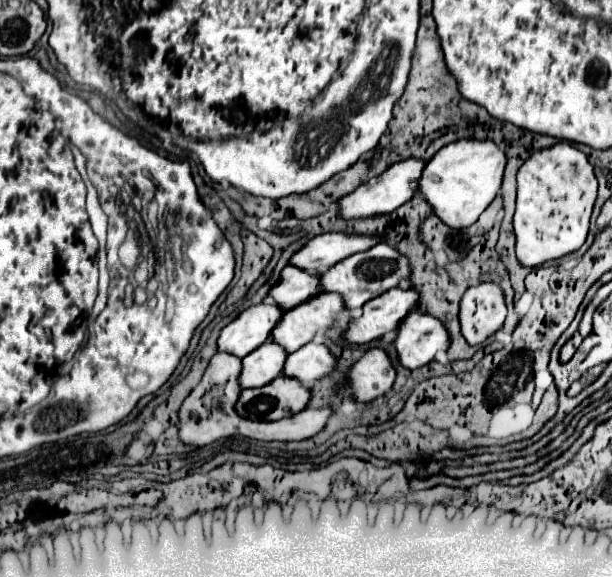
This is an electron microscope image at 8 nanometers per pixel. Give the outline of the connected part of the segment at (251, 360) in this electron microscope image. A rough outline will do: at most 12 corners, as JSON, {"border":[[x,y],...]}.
{"border":[[262,343],[242,359],[242,389],[260,387],[282,373],[286,353]]}

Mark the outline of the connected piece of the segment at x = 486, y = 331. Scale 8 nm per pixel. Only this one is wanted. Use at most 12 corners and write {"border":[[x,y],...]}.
{"border":[[480,283],[460,299],[460,329],[482,345],[502,327],[504,295]]}

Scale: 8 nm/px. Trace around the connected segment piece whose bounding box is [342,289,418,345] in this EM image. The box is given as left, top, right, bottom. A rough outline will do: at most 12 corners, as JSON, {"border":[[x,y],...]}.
{"border":[[390,289],[342,333],[362,345],[394,331],[416,307],[414,289]]}

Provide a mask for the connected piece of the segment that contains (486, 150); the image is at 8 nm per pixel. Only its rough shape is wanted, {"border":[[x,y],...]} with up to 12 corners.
{"border":[[450,143],[424,165],[418,195],[452,229],[496,197],[504,151]]}

